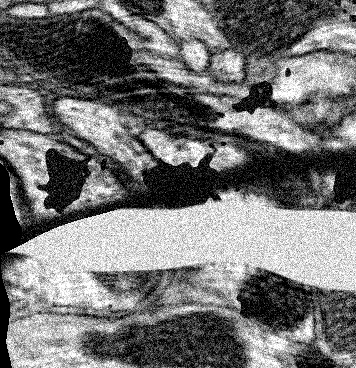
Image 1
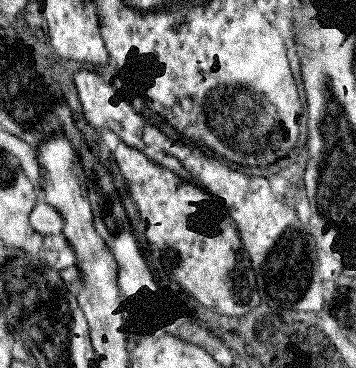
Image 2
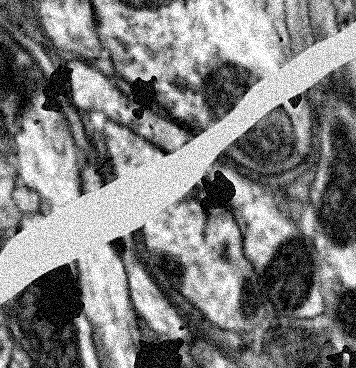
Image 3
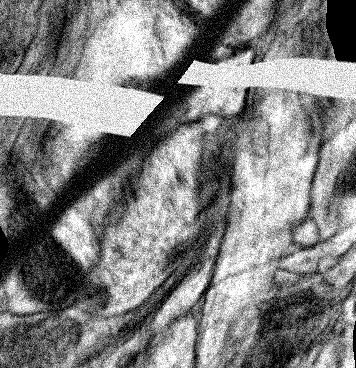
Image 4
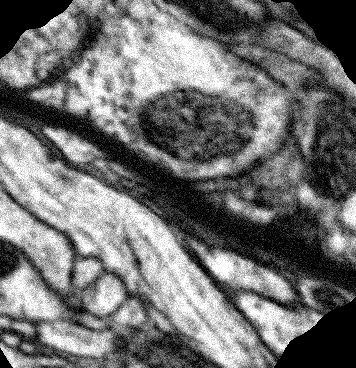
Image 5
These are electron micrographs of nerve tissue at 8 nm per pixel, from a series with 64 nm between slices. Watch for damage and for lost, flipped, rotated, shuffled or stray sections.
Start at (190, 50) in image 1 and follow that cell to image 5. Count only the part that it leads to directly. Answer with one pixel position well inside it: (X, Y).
(86, 273)

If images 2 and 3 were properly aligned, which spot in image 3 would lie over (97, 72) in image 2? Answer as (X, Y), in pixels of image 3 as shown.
(90, 61)

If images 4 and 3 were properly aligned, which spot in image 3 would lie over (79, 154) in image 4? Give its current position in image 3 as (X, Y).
(294, 122)

